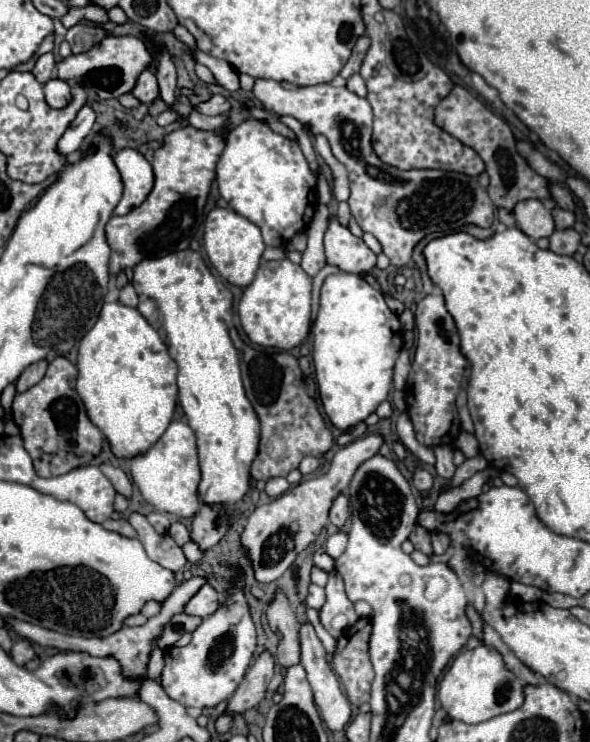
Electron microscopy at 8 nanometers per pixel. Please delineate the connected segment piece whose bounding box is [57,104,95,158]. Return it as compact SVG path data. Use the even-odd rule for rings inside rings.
M85 104L79 112L77 118L71 122L71 126L67 128L67 132L61 136L57 150L69 158L73 158L73 152L79 152L85 142L91 138L93 134L93 124L95 124L95 112L89 104Z

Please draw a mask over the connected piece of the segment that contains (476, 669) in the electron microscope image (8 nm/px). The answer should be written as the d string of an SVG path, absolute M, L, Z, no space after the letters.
M481 644L455 656L451 668L439 682L439 702L451 718L465 724L479 724L493 716L519 708L519 704L523 704L523 688L525 684L513 672L509 672L503 656L495 648Z

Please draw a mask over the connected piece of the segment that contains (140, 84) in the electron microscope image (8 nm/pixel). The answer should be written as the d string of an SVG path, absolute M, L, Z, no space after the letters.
M143 70L135 88L131 90L131 94L139 100L139 102L145 102L145 104L151 104L157 96L159 96L159 88L157 88L157 78L155 74L151 74L149 70Z

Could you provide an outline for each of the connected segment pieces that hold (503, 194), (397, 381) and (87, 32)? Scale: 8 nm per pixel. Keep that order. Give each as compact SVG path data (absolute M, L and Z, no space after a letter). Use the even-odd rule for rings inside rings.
M455 86L447 98L443 98L437 108L435 108L435 124L439 128L443 128L445 132L449 132L451 136L459 138L465 146L471 146L485 162L487 166L487 174L491 178L489 182L489 196L493 200L493 204L497 208L507 208L513 210L513 206L519 200L527 200L527 198L537 198L537 200L545 200L551 196L549 186L551 180L539 176L529 164L527 160L517 152L517 142L515 136L509 128L509 124L499 118L497 114L493 114L491 110L487 110L469 90L465 90L463 86Z
M401 350L399 358L397 358L397 362L395 362L395 374L393 374L393 386L395 386L395 390L403 390L409 370L411 370L409 352L407 352L407 350Z
M77 24L67 30L67 42L71 44L71 50L75 54L87 52L95 44L99 44L105 38L105 32L95 24Z

